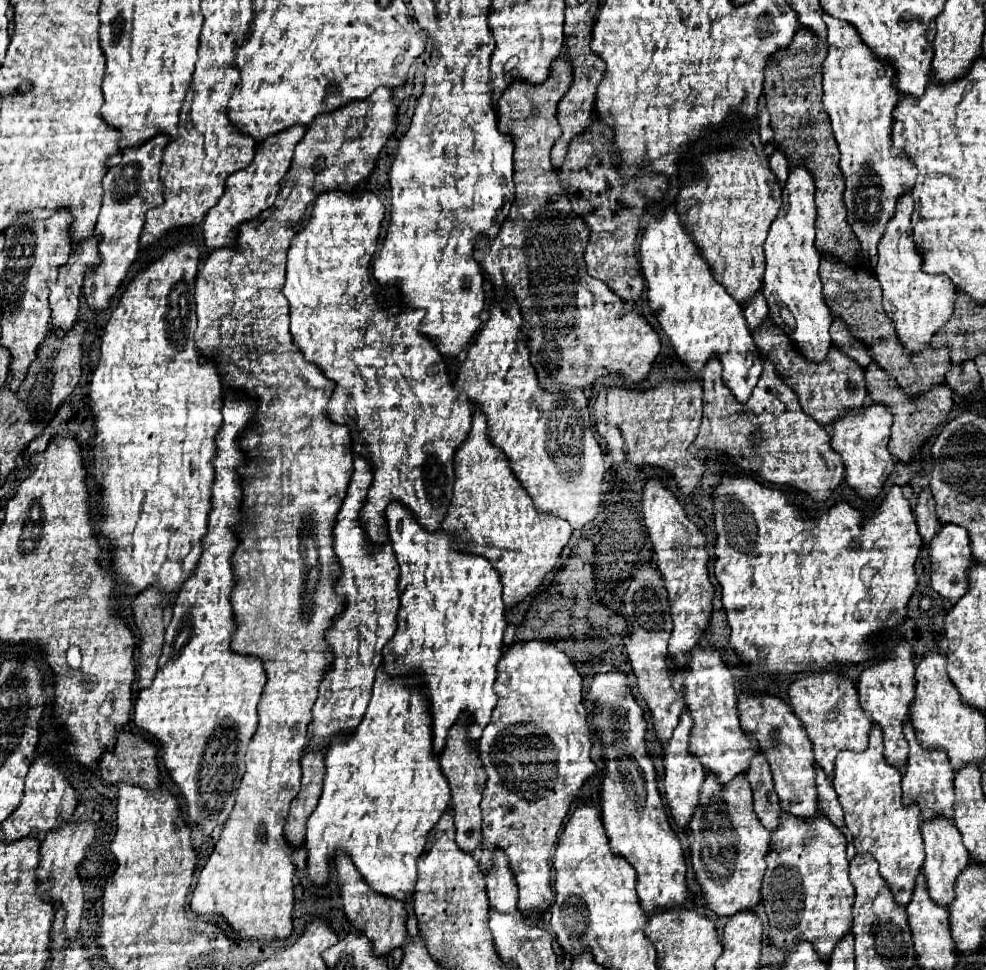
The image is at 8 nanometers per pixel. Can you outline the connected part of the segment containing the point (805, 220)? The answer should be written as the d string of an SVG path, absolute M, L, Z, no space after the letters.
M800 162L790 168L784 192L782 208L776 220L770 226L768 238L764 242L766 252L766 272L764 272L764 296L770 306L772 320L790 334L794 346L810 360L820 362L826 358L830 346L830 308L826 306L822 282L818 276L820 252L814 244L814 222L816 222L816 204L814 204L814 176Z

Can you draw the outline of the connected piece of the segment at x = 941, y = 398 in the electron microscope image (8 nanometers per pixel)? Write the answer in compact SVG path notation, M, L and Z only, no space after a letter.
M870 362L870 366L866 368L866 388L872 400L886 404L894 412L894 424L892 424L888 450L894 458L904 460L904 462L918 458L918 448L922 446L922 442L936 430L938 424L946 422L946 416L952 408L952 390L948 388L948 384L936 384L932 390L922 392L918 396L906 396L902 388L898 388L896 382L890 380L890 376L886 376L882 368L878 368L878 364L874 362Z

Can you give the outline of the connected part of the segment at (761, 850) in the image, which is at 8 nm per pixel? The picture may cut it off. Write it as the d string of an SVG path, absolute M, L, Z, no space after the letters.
M708 772L688 830L692 836L692 868L704 890L708 908L722 916L732 916L740 910L754 908L760 900L760 884L766 870L764 856L768 852L770 832L760 824L752 810L752 788L746 774L734 776L728 784L720 784L718 776Z

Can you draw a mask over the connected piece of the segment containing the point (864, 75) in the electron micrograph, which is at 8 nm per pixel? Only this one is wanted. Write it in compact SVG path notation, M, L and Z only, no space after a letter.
M822 12L824 22L828 26L828 56L822 64L822 78L824 78L824 108L832 122L832 132L840 148L840 170L846 178L846 192L844 202L848 208L848 224L852 226L854 234L860 240L860 246L866 256L866 264L870 268L876 266L876 244L882 238L884 226L894 214L894 206L898 196L914 186L916 168L912 160L892 144L892 110L900 100L900 92L894 88L894 68L888 66L884 60L872 54L870 48L862 46L862 38L852 24L844 20L830 18L830 14Z

